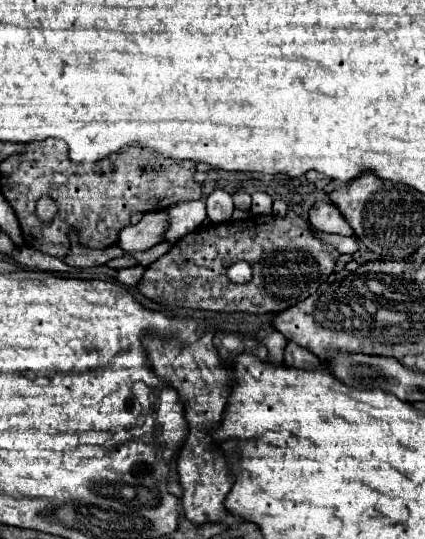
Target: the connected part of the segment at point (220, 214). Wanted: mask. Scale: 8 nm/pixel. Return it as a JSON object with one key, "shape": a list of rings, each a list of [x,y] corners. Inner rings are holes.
{"shape":[[[215,189],[209,197],[207,197],[207,217],[213,223],[225,223],[231,219],[233,213],[233,199],[227,191]]]}

